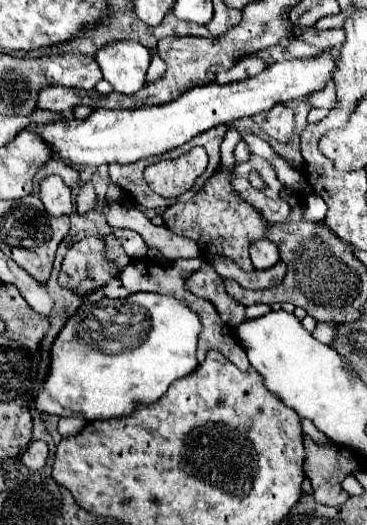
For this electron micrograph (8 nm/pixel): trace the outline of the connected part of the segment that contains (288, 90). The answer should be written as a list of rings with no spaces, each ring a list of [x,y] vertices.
[[[340,47],[324,51],[314,59],[294,59],[282,61],[266,67],[262,73],[228,85],[204,85],[194,87],[180,95],[176,101],[158,107],[140,107],[128,111],[106,111],[94,109],[88,119],[70,119],[70,123],[34,125],[28,131],[38,131],[42,139],[54,147],[60,159],[84,165],[110,165],[110,163],[134,163],[138,159],[164,155],[174,147],[188,143],[194,135],[200,135],[216,125],[226,125],[240,117],[252,117],[256,113],[268,111],[276,103],[286,103],[292,99],[302,99],[308,93],[320,91],[332,81],[332,71],[336,65],[336,53]]]

